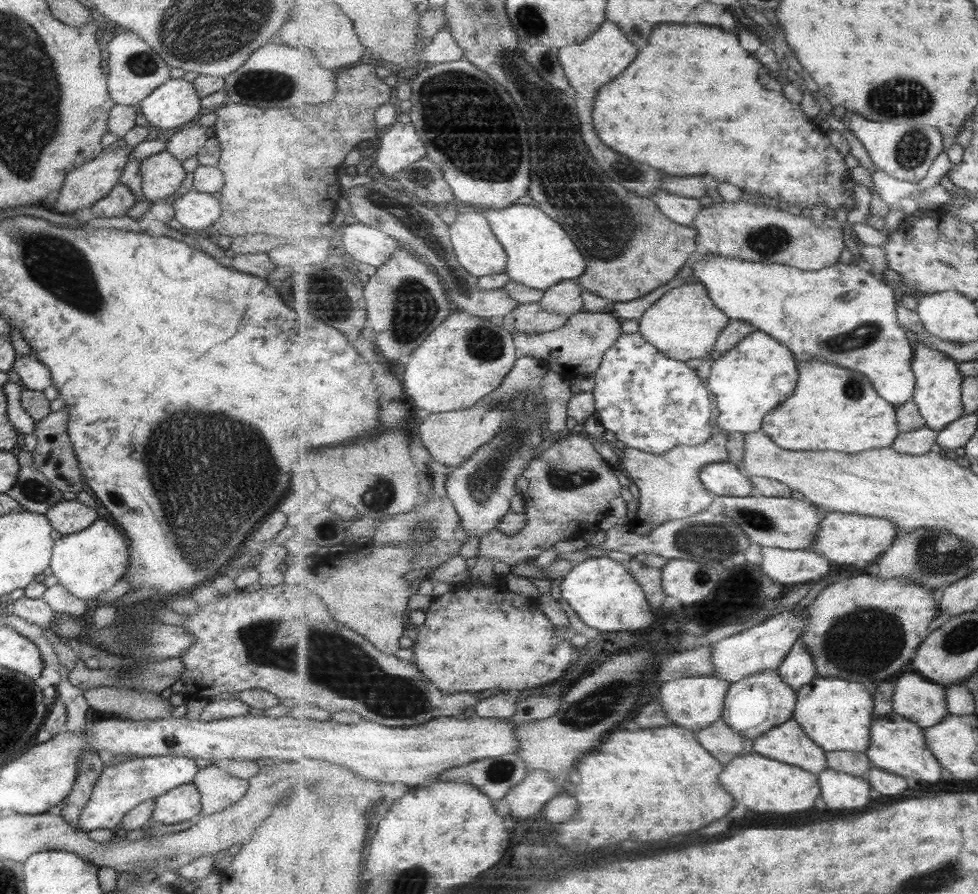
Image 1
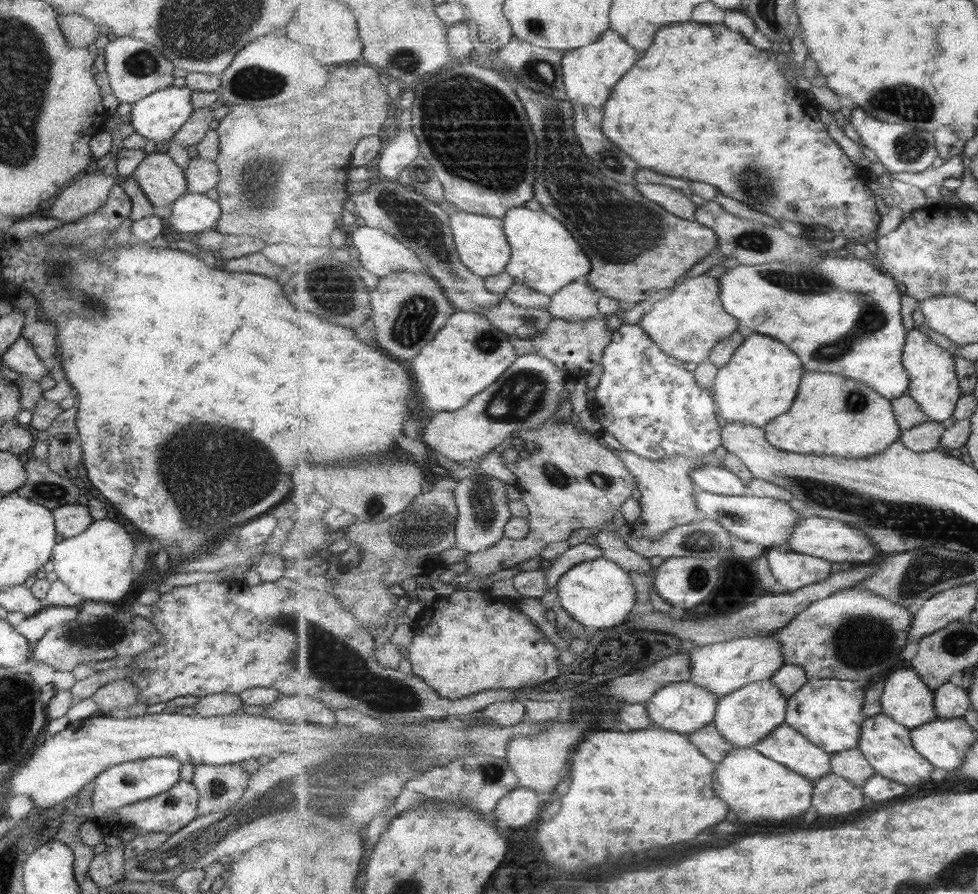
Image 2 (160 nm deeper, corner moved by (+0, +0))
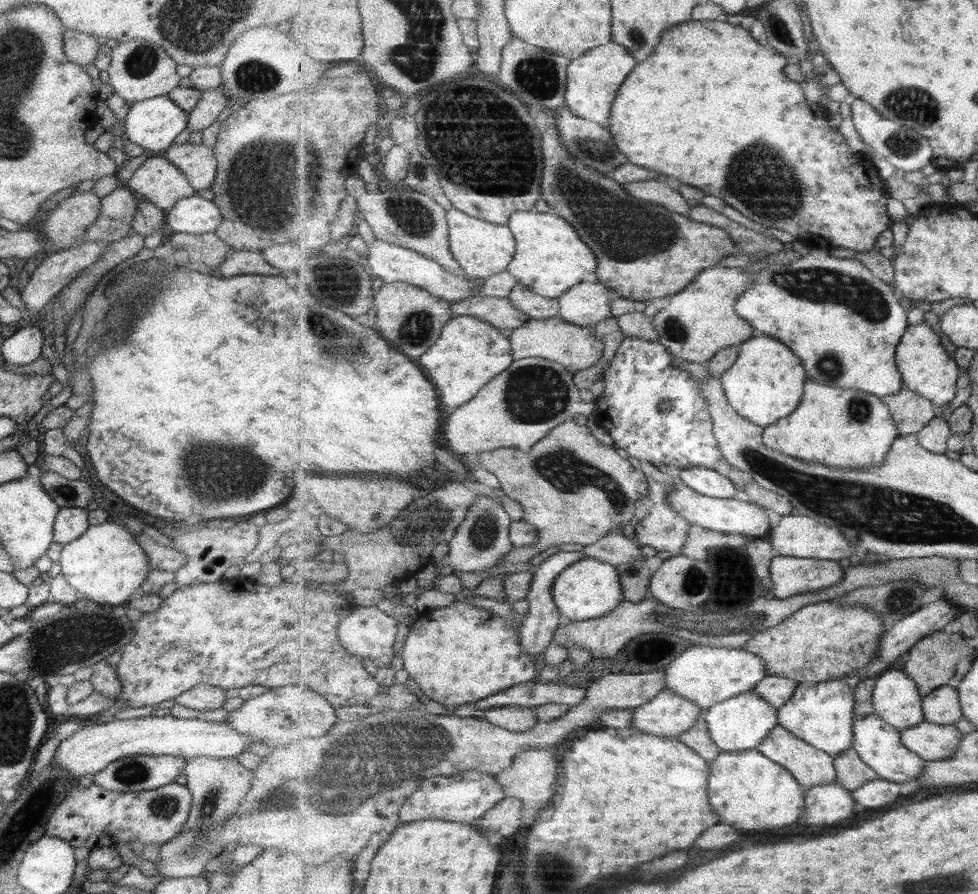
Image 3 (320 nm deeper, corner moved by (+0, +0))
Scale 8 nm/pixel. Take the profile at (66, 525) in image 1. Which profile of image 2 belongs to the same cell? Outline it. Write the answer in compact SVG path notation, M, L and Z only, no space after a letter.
M79 503L65 504L50 511L54 520L54 529L63 539L81 534L93 522L87 507Z

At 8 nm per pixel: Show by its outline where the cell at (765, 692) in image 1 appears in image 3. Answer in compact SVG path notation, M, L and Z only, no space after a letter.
M751 690L712 706L706 710L703 718L708 722L709 732L715 744L723 753L731 753L757 749L779 725L778 710L779 708L761 698L755 690Z

